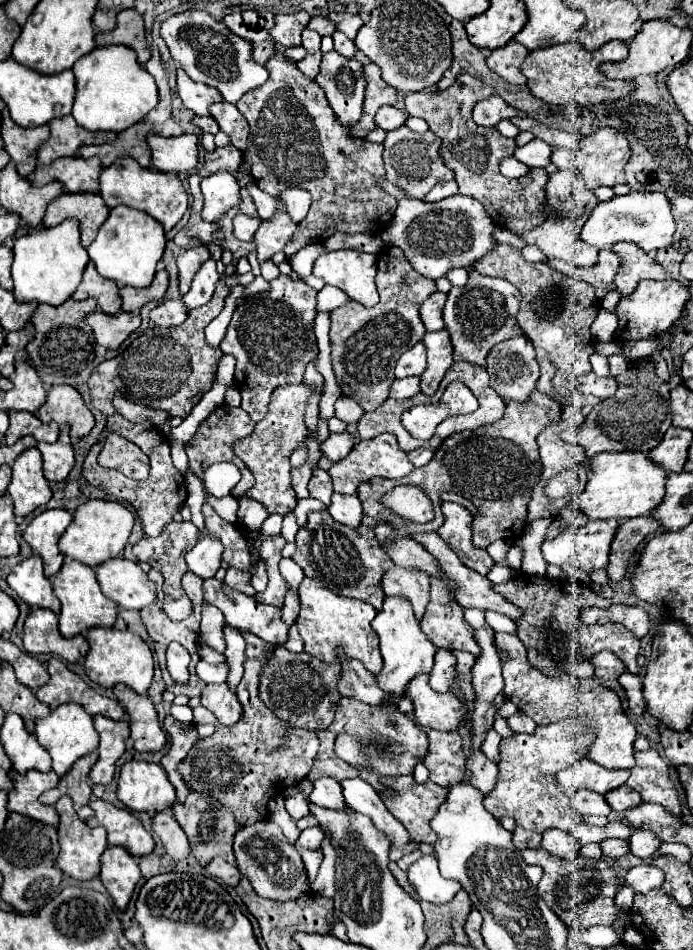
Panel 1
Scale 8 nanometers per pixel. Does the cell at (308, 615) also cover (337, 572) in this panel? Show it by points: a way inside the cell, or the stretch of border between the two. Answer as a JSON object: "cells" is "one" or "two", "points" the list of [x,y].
{"cells":"two","points":[[305,577],[318,580],[325,588],[332,590],[334,593],[371,604],[378,611]]}

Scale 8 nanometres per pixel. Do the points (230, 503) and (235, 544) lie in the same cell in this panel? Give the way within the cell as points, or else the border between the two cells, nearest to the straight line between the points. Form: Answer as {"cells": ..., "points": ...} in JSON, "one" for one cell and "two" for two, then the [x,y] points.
{"cells":"two","points":[[206,501],[213,506],[215,512],[220,517],[223,517],[223,520],[226,520],[229,524],[238,523]]}

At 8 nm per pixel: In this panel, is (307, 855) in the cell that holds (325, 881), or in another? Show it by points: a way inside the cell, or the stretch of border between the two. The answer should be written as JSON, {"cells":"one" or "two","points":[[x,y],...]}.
{"cells":"two","points":[[312,883],[315,881],[321,863],[323,861],[323,854],[321,849]]}

